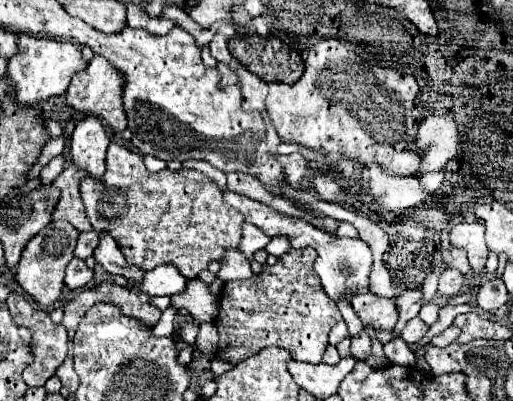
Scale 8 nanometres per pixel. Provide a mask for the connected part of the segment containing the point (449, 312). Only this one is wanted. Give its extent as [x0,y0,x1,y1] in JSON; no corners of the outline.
[408,303,472,352]

